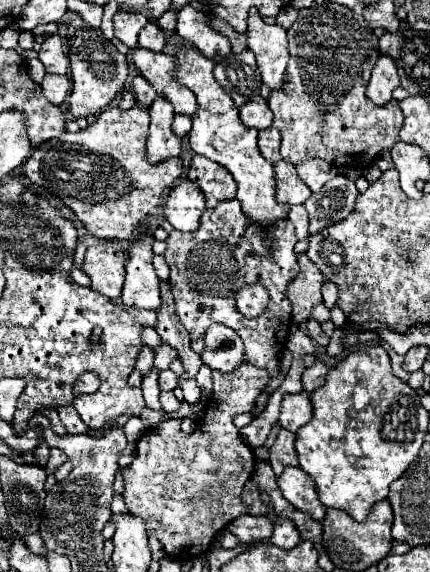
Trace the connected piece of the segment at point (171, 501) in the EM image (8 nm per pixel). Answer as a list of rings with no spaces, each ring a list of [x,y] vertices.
[[[243,364],[229,374],[213,370],[213,396],[207,402],[203,416],[197,420],[195,432],[183,434],[179,430],[179,420],[163,422],[161,430],[145,432],[145,436],[137,444],[137,458],[133,460],[133,464],[121,470],[125,482],[123,498],[127,510],[147,522],[147,534],[155,536],[169,556],[197,556],[209,551],[211,540],[217,532],[225,530],[235,518],[247,514],[247,506],[241,502],[241,490],[255,470],[255,454],[241,440],[239,430],[233,426],[233,418],[241,412],[251,412],[255,398],[261,394],[267,382],[267,370],[251,364]]]

